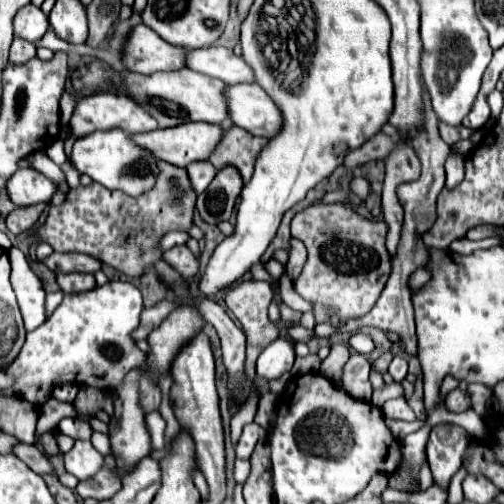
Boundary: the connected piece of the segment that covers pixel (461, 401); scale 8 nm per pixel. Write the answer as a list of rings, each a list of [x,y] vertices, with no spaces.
[[[451,391],[451,393],[447,393],[447,397],[445,397],[445,405],[447,405],[449,411],[459,413],[459,411],[465,411],[465,409],[471,407],[471,399],[469,399],[469,395],[465,395],[463,391]]]

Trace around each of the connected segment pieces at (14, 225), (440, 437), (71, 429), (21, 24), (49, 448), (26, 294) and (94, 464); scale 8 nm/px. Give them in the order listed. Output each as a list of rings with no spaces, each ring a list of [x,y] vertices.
[[[39,203],[39,205],[31,205],[31,207],[17,207],[15,211],[11,211],[5,219],[5,225],[7,229],[13,233],[13,235],[21,235],[29,229],[35,227],[41,211],[45,209],[45,203]]]
[[[459,425],[433,427],[427,443],[427,459],[435,485],[449,489],[451,477],[461,469],[465,447],[469,445],[469,433]]]
[[[65,417],[65,419],[61,419],[59,429],[61,429],[61,433],[65,433],[65,435],[69,435],[73,439],[89,439],[91,433],[93,433],[91,427],[79,417]]]
[[[27,5],[25,9],[17,11],[17,15],[13,19],[13,29],[15,29],[15,37],[37,43],[49,29],[49,23],[39,7]]]
[[[49,431],[49,433],[43,433],[43,435],[39,437],[39,441],[43,443],[43,449],[45,449],[47,455],[57,455],[57,453],[59,453],[57,443],[55,443],[55,437],[53,437],[51,431]]]
[[[17,247],[9,249],[9,259],[11,259],[11,267],[13,267],[11,283],[15,289],[21,313],[23,313],[25,329],[33,331],[37,325],[45,323],[45,319],[47,319],[47,315],[45,315],[45,289],[35,273],[29,273],[23,277],[23,269],[31,269],[31,265]]]
[[[77,441],[75,447],[65,453],[65,469],[73,473],[79,481],[89,479],[93,473],[99,471],[103,463],[103,455],[95,451],[91,441]]]

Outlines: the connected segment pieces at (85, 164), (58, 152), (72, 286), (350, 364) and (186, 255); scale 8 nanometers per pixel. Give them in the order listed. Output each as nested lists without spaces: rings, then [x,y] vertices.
[[[109,129],[109,131],[95,131],[91,135],[85,135],[75,141],[71,161],[79,173],[89,175],[93,181],[101,183],[107,189],[119,189],[131,197],[139,197],[147,191],[151,191],[157,183],[157,177],[161,173],[157,165],[157,157],[147,151],[145,147],[137,145],[133,141],[133,135],[123,129]]]
[[[57,139],[57,143],[53,143],[53,145],[47,147],[47,157],[49,157],[51,161],[55,161],[57,165],[63,165],[63,163],[67,161],[67,155],[65,155],[63,141],[61,141],[61,139]]]
[[[73,273],[73,275],[57,275],[57,283],[63,293],[75,295],[75,293],[85,293],[95,289],[95,279],[91,273]]]
[[[353,353],[345,363],[339,383],[353,399],[371,401],[373,387],[369,383],[369,369],[371,369],[371,363],[367,361],[365,355],[359,355],[359,353]]]
[[[177,245],[169,251],[165,251],[163,259],[167,259],[167,263],[173,263],[173,267],[177,267],[177,271],[181,271],[181,275],[187,275],[187,279],[191,279],[199,273],[199,259],[189,251],[187,245]]]

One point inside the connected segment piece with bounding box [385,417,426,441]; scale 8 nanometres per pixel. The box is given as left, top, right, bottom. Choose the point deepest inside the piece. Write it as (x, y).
(399, 429)

